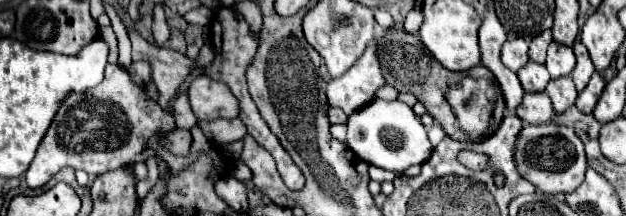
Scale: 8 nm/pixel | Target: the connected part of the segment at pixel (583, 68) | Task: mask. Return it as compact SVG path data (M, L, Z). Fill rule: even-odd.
M575 42L573 50L575 50L575 56L577 56L577 66L571 72L571 80L575 82L577 92L581 92L587 86L587 82L589 82L591 74L595 72L595 68L593 68L593 62L587 54L587 48L581 42Z

